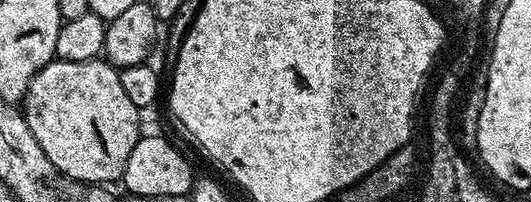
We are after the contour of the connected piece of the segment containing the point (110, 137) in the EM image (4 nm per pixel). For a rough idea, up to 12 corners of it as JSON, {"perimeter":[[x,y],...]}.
{"perimeter":[[53,58],[22,104],[61,177],[123,177],[142,112],[108,60]]}

